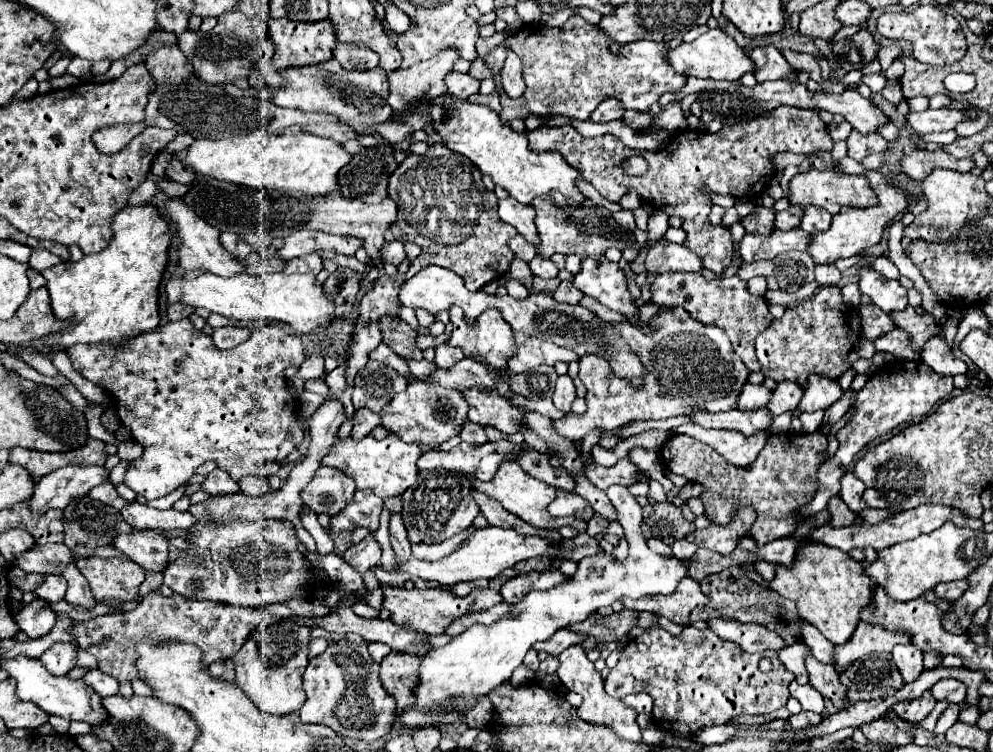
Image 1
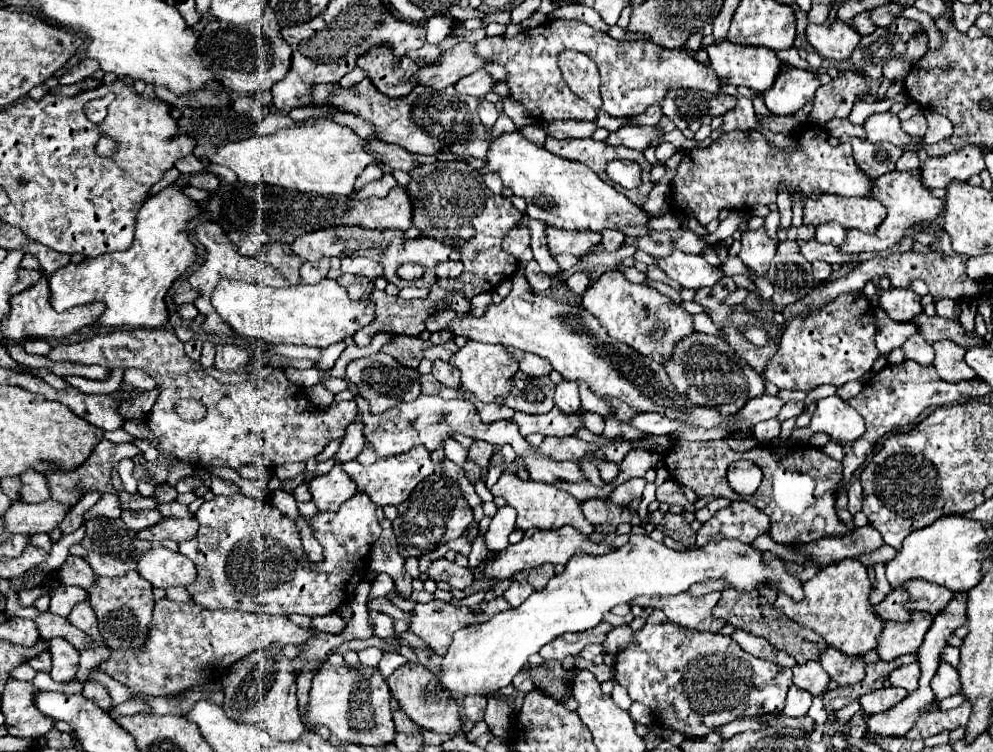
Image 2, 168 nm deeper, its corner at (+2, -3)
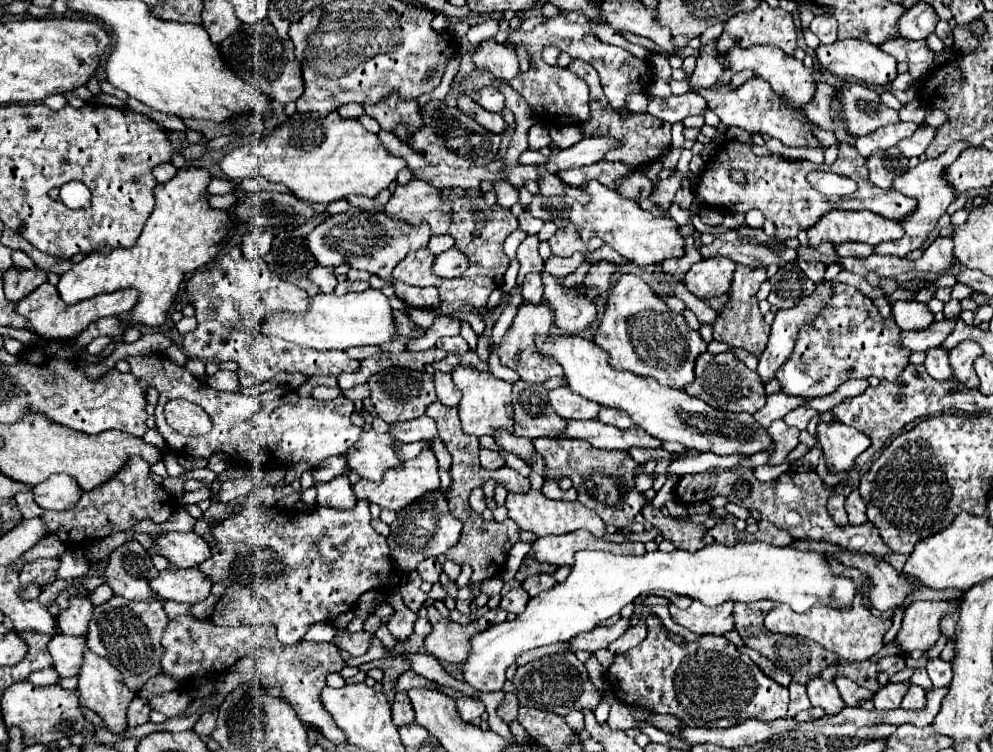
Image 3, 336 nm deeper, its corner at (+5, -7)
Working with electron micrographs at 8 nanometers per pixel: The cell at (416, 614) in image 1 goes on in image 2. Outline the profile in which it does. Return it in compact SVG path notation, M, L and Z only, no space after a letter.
M495 598L491 602L481 602L481 604L473 606L473 608L469 608L469 606L451 606L451 604L441 602L441 600L431 600L427 604L415 604L409 630L413 634L417 634L433 652L437 652L439 656L445 656L447 648L451 644L451 638L453 638L453 634L457 630L461 630L465 626L471 626L471 624L477 624L477 622L487 622L497 612L503 612L503 610L509 610L509 608L511 606L507 604L505 598Z

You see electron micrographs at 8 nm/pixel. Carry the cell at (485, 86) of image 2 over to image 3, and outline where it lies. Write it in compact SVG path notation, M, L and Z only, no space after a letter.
M484 86L480 90L474 90L472 100L478 102L484 110L490 110L490 112L500 112L504 108L504 96L494 86Z

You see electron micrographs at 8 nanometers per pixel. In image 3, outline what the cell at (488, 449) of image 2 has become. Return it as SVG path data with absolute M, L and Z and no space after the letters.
M480 450L480 462L488 470L496 470L496 468L504 466L504 460L500 458L500 454L492 452L492 450Z

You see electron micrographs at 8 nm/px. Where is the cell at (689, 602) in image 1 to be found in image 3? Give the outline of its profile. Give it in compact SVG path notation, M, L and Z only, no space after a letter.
M694 600L686 610L678 608L676 604L670 606L670 616L676 624L686 626L690 632L696 634L724 634L734 628L732 618L732 602L724 602L722 606L704 606L702 602Z

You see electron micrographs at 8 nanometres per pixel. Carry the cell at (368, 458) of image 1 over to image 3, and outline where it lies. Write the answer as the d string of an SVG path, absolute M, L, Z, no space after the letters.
M422 450L416 458L402 462L390 470L386 470L386 474L382 476L380 482L370 482L370 480L360 480L352 486L354 494L358 498L364 498L372 504L378 504L380 508L388 508L388 510L402 510L406 508L410 502L414 502L416 498L420 498L422 494L440 488L440 478L438 478L438 466L436 466L436 456L432 450Z

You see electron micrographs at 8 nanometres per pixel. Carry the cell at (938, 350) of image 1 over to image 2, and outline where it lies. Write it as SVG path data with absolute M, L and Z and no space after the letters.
M941 340L933 344L935 348L935 370L937 374L951 384L973 380L977 374L965 362L965 348L953 340Z

